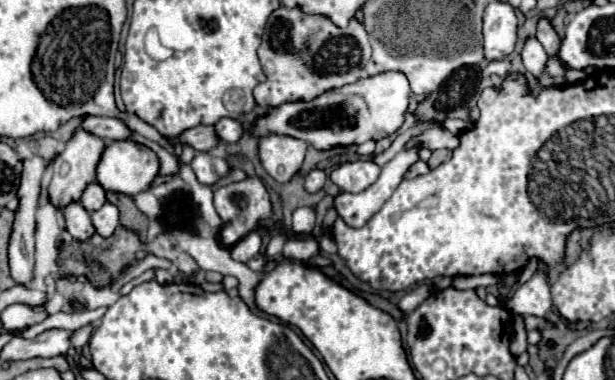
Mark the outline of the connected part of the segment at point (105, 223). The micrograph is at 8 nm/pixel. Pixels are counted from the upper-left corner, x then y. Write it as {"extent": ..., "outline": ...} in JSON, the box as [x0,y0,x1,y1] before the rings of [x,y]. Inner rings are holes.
{"extent":[91,203,119,237],"outline":[[[111,203],[103,205],[103,209],[91,213],[91,221],[101,237],[111,237],[119,227],[119,209]]]}

